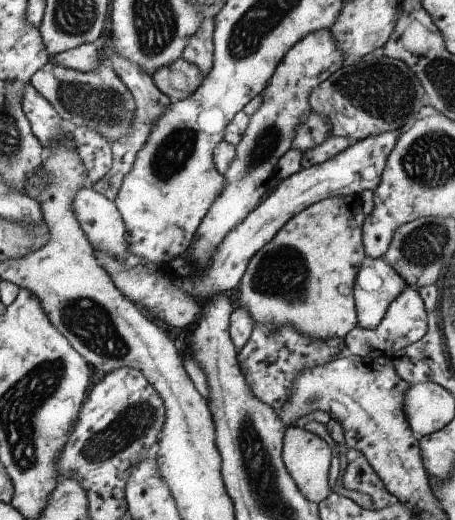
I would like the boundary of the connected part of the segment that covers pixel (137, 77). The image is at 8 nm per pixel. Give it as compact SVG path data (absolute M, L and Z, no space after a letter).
M107 29L106 35L101 41L103 58L112 66L113 71L121 78L121 81L127 86L127 89L133 94L134 100L136 101L136 107L130 110L130 117L133 121L131 121L128 133L117 142L111 142L112 169L95 186L91 185L94 191L114 201L119 194L122 182L130 173L136 161L138 152L144 147L151 129L154 127L156 121L163 116L163 113L165 113L167 107L172 104L172 101L167 95L161 93L161 90L155 85L149 73L144 72L137 64L131 63L128 59L117 55L117 52L112 48L112 40L110 37L110 31Z

